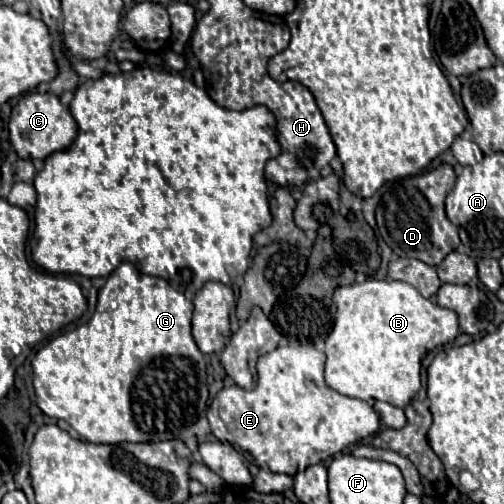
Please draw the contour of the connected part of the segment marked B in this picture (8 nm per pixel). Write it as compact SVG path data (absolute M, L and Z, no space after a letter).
M367 276L363 284L339 286L333 294L337 318L325 340L325 382L343 396L383 400L405 408L421 388L423 356L459 334L457 314L423 298L411 284Z

